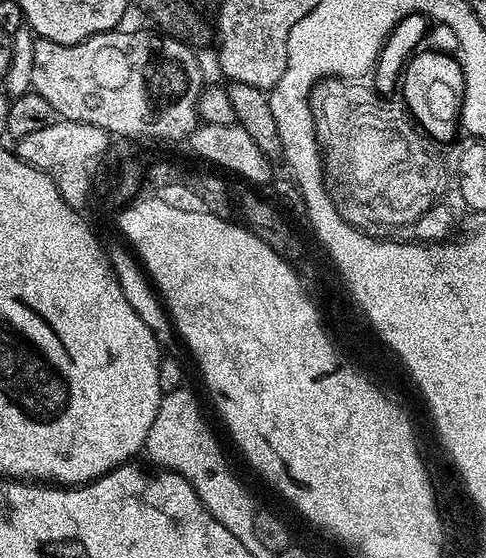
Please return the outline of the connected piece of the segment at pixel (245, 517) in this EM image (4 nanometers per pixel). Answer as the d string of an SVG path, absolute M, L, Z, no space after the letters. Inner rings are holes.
M179 389L163 394L156 409L156 421L152 421L152 429L148 429L145 454L150 454L151 461L159 463L159 468L174 471L180 477L184 477L184 481L188 481L188 485L196 489L208 513L212 513L212 517L216 517L216 521L220 521L224 529L235 533L253 532L256 504L242 488L241 481L230 472L230 467L226 464L226 455L222 452L213 429L206 424L197 397L186 390Z

